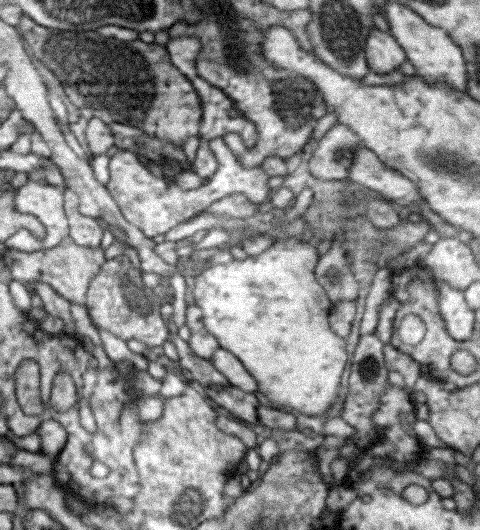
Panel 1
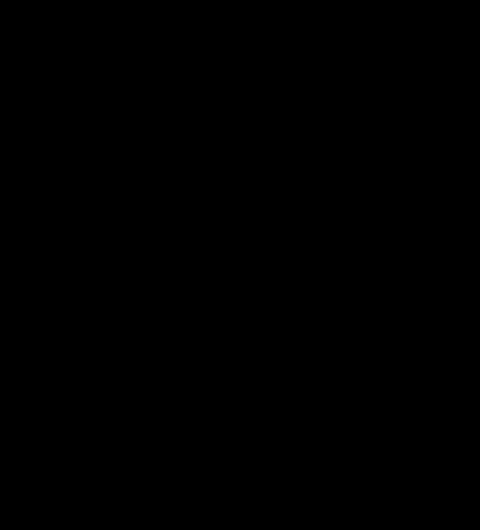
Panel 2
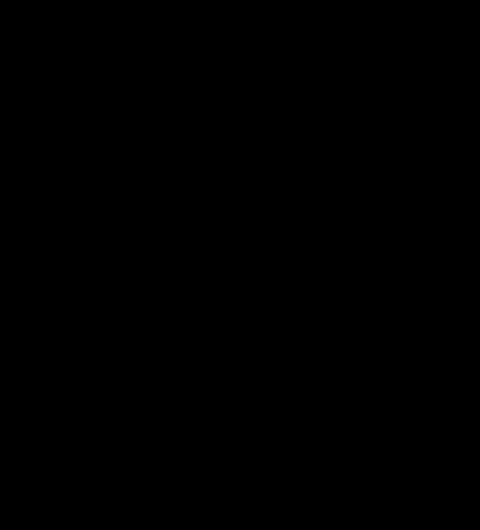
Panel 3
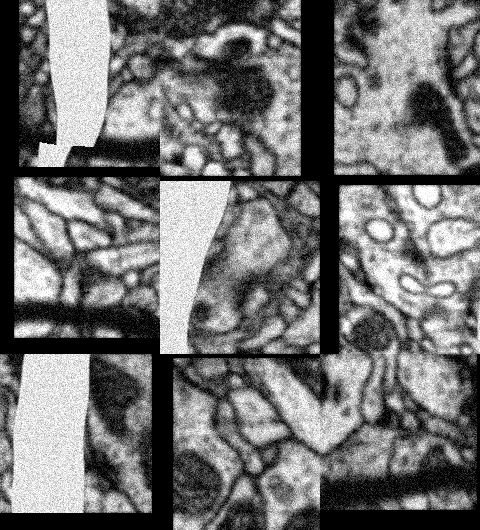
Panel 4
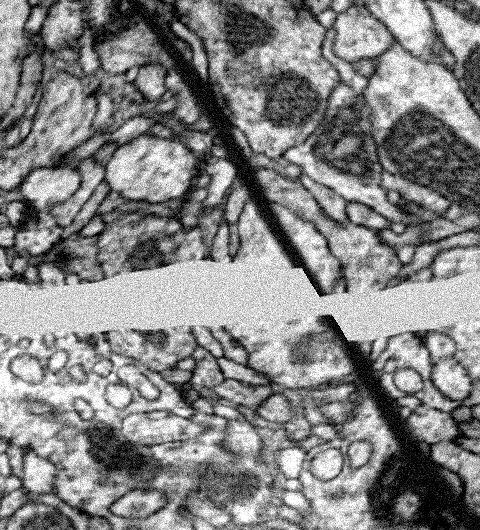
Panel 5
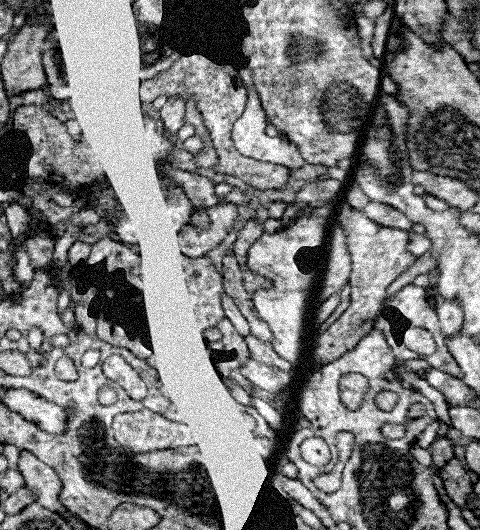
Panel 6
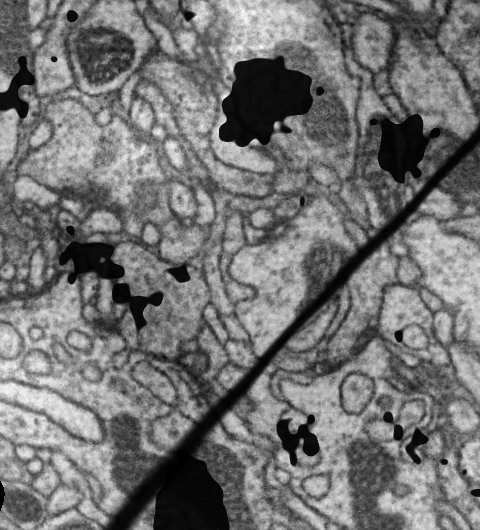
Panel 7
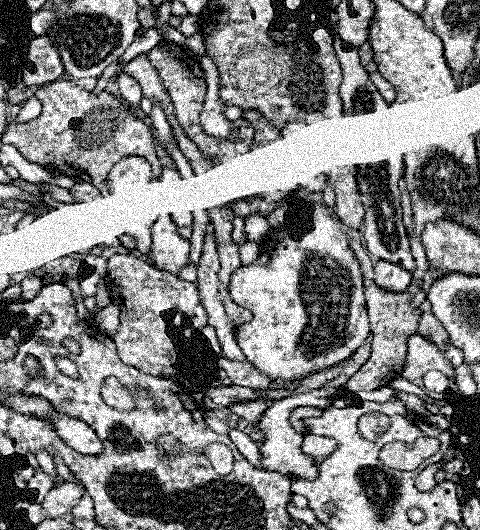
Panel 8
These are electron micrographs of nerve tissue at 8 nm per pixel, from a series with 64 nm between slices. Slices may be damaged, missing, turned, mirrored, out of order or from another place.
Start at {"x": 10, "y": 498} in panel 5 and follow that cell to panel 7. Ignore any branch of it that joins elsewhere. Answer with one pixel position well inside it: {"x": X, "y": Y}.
{"x": 66, "y": 497}

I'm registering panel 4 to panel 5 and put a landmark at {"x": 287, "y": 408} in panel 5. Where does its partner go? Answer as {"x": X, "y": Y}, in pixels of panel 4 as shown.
{"x": 307, "y": 196}

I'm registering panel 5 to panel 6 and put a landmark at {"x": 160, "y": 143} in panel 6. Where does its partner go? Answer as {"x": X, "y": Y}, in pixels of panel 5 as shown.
{"x": 144, "y": 107}

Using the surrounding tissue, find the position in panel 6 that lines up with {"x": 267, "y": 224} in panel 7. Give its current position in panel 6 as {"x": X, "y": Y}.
{"x": 285, "y": 211}

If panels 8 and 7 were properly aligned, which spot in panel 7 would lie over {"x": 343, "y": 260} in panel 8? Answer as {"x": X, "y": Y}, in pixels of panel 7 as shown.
{"x": 348, "y": 236}

